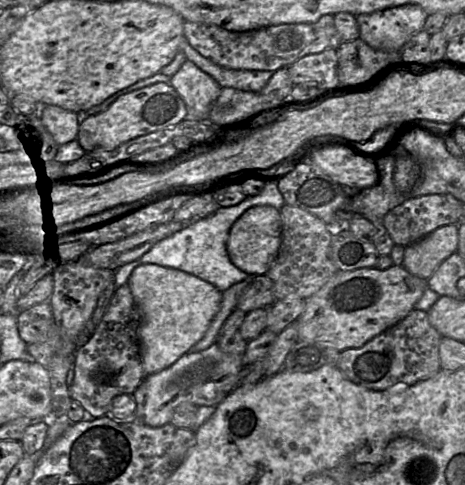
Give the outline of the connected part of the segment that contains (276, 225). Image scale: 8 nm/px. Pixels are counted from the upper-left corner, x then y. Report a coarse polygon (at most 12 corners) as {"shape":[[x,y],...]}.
{"shape":[[245,211],[227,251],[249,275],[266,274],[281,246],[281,212]]}

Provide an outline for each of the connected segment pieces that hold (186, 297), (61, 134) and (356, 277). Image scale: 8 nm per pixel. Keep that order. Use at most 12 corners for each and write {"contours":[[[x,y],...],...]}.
{"contours":[[[138,266],[146,376],[200,341],[222,292],[192,274]],[[43,105],[40,116],[60,145],[77,139],[76,112]],[[402,265],[339,269],[305,299],[299,340],[360,348],[427,287]]]}

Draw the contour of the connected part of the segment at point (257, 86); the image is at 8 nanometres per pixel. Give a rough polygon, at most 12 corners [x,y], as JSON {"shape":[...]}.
{"shape":[[183,39],[180,50],[221,88],[258,92],[274,72],[221,67]]}

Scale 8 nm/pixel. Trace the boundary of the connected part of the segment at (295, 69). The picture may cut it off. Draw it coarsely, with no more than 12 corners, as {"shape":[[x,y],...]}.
{"shape":[[336,49],[288,68],[294,85],[321,90],[339,83]]}

